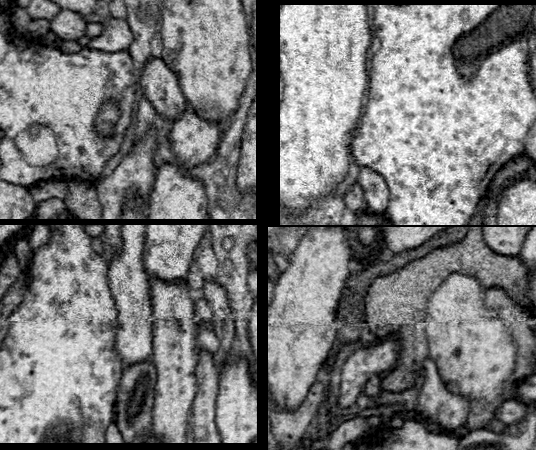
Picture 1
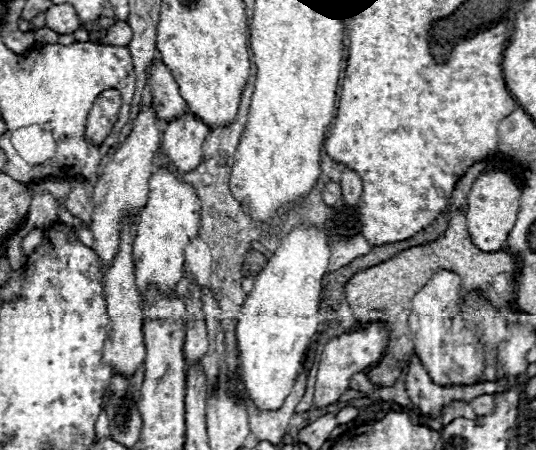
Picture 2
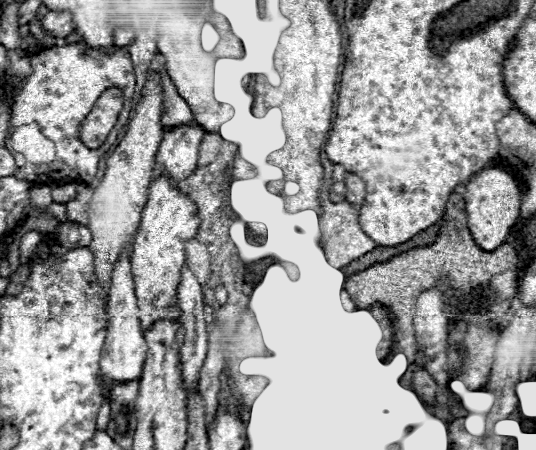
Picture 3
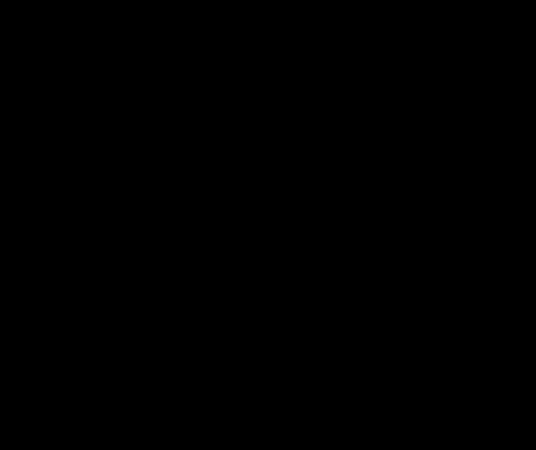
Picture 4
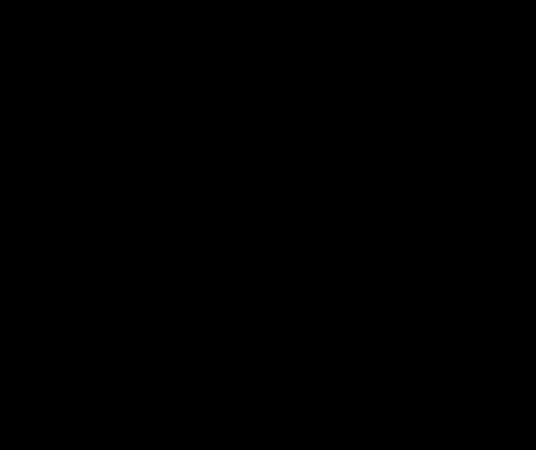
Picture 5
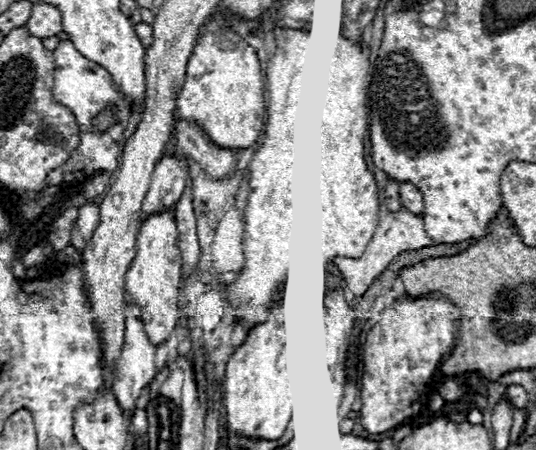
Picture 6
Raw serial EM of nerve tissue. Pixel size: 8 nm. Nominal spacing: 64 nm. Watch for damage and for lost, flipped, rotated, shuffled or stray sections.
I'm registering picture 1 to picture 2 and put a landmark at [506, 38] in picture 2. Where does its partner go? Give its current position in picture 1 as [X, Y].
[532, 46]

